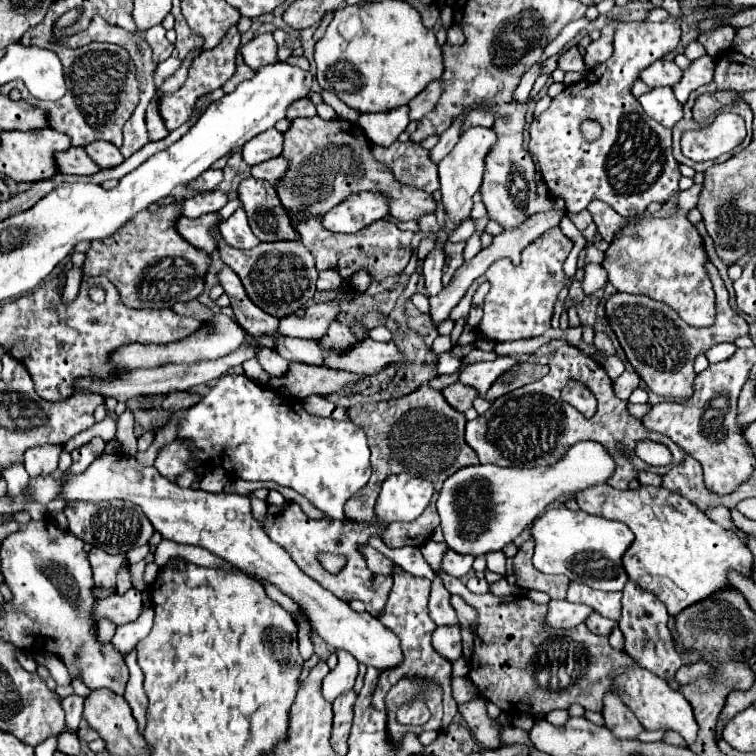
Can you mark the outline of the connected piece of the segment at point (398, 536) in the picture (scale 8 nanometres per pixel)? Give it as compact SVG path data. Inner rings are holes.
M430 504L420 518L416 518L414 522L394 522L390 524L384 534L382 540L386 546L390 548L402 548L402 546L422 546L430 534L434 532L434 528L440 524L436 506Z

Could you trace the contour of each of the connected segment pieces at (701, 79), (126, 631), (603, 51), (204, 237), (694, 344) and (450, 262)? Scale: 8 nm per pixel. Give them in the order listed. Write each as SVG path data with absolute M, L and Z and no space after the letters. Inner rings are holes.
M706 54L706 56L702 56L700 60L692 62L690 68L684 70L684 76L682 76L680 84L676 84L676 86L672 88L672 90L674 90L674 96L678 98L680 104L686 104L690 92L694 92L696 88L700 88L700 86L712 82L714 66L716 66L716 60Z
M144 606L144 612L142 612L142 616L140 616L136 622L116 628L116 634L114 634L114 638L112 638L114 648L116 648L118 652L122 652L122 654L130 652L130 650L138 644L138 640L144 638L144 636L150 632L152 620L154 620L152 608L150 608L150 606Z
M608 22L608 24L602 28L602 36L600 36L596 42L590 42L590 44L588 44L586 54L584 54L586 66L594 68L594 66L606 62L606 60L612 56L612 36L614 36L616 26L618 26L618 22Z
M206 214L200 218L180 218L178 220L178 232L196 248L204 252L216 250L216 240L212 240L212 228L218 228L222 222L220 214Z
M712 262L706 264L706 270L712 278L714 290L716 290L716 310L718 316L712 326L708 328L692 328L690 324L682 322L680 318L672 316L660 316L660 304L644 304L644 300L650 300L646 296L634 296L634 294L614 294L606 302L606 314L608 322L614 328L628 362L634 366L638 376L646 382L646 386L664 398L690 398L692 396L692 384L694 384L694 360L698 354L710 350L714 344L720 342L734 342L740 336L748 334L746 320L734 312L728 304L728 292L724 288L724 282Z
M446 242L445 252L446 252L446 264L444 264L442 283L446 286L450 282L450 278L454 276L454 272L460 268L460 264L464 262L464 248L466 242L451 243Z

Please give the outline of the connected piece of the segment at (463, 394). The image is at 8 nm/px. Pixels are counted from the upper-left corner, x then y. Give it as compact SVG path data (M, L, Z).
M460 382L444 388L442 394L444 394L444 398L448 400L448 404L450 404L452 408L456 408L458 412L466 412L468 408L472 408L474 398L478 398L478 392L476 392L472 386L464 386L464 384L460 384Z

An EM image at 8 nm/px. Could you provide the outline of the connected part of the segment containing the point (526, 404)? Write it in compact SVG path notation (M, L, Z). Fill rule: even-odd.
M570 344L560 346L552 358L550 358L550 372L528 386L522 386L506 396L500 396L498 400L492 402L490 410L484 416L478 416L476 420L466 424L466 442L476 450L478 458L482 464L496 464L496 466L512 466L512 468L534 468L534 466L548 466L556 464L568 452L568 448L580 440L594 440L608 448L608 454L616 460L616 472L610 476L606 482L614 486L616 490L628 488L630 480L638 476L640 470L650 470L656 474L664 474L664 466L648 466L644 460L634 456L636 442L650 438L656 442L662 442L668 446L672 452L672 466L678 466L684 458L686 452L676 446L672 440L666 440L662 434L652 434L648 432L640 420L628 414L626 402L618 400L612 388L612 380L604 372L602 366L598 366L592 358L584 356L580 350L576 350ZM580 378L582 384L596 396L598 400L598 412L594 418L584 418L578 414L572 406L566 406L560 398L560 386L566 386L568 380ZM618 444L626 444L630 452L630 460L622 456L618 450Z

